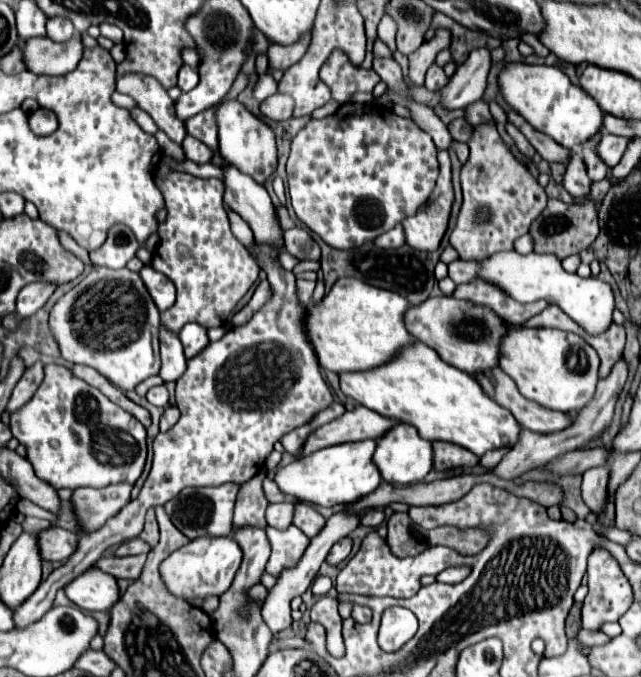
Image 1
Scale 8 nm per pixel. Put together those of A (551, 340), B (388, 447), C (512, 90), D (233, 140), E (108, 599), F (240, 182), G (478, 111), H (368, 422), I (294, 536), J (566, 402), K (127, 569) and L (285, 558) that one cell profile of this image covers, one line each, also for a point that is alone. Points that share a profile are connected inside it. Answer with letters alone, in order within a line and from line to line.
A J
B
C
D
E
F
G
H
I L
K

